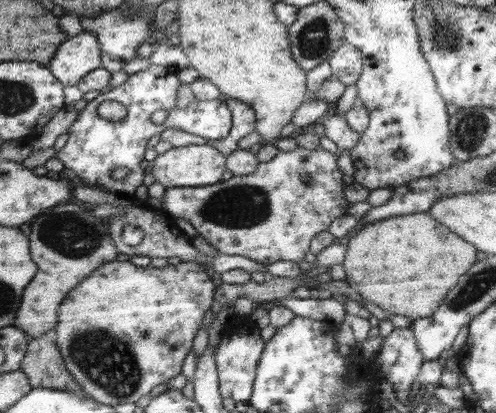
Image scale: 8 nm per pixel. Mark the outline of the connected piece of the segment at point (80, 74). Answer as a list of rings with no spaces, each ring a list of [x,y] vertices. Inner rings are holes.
[[[88,31],[70,37],[60,44],[47,67],[64,84],[74,86],[92,69],[101,66],[99,44],[98,37]]]

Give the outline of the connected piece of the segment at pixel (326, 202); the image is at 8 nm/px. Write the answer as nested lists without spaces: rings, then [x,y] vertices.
[[[318,146],[313,150],[300,147],[291,152],[279,151],[278,155],[272,160],[265,163],[259,162],[258,167],[253,174],[234,175],[229,180],[221,181],[220,183],[208,187],[168,188],[163,196],[161,208],[174,220],[177,218],[184,218],[184,220],[190,222],[190,224],[196,229],[197,233],[200,234],[200,236],[202,236],[202,238],[204,238],[212,247],[215,247],[219,253],[244,256],[245,258],[262,263],[273,263],[284,260],[299,263],[305,258],[304,252],[310,250],[310,242],[312,242],[312,238],[314,238],[318,232],[328,230],[328,226],[330,226],[330,222],[332,222],[334,218],[340,218],[340,216],[346,214],[346,206],[349,205],[349,202],[344,198],[344,184],[342,184],[342,178],[344,178],[344,174],[342,174],[340,168],[338,168],[338,158],[336,158],[332,152],[324,150],[321,146]]]

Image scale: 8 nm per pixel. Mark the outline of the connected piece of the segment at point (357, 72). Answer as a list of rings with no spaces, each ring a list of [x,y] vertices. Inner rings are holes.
[[[344,43],[327,60],[334,77],[346,87],[352,86],[360,78],[363,69],[363,58],[360,50],[354,45]]]

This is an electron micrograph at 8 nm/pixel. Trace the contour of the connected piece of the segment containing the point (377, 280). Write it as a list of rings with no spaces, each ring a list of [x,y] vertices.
[[[421,211],[392,216],[380,224],[368,224],[368,228],[361,228],[346,247],[346,257],[342,264],[346,273],[345,281],[364,300],[384,308],[389,315],[406,316],[412,321],[434,315],[446,294],[458,284],[460,276],[466,274],[476,262],[476,248],[458,234],[450,232],[446,226],[438,224],[434,218],[427,211]]]

